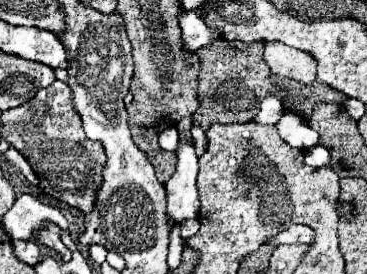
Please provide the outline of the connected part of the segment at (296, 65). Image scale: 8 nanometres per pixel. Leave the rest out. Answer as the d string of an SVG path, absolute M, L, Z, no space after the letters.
M265 43L265 61L273 73L309 85L315 79L315 59L283 43Z

